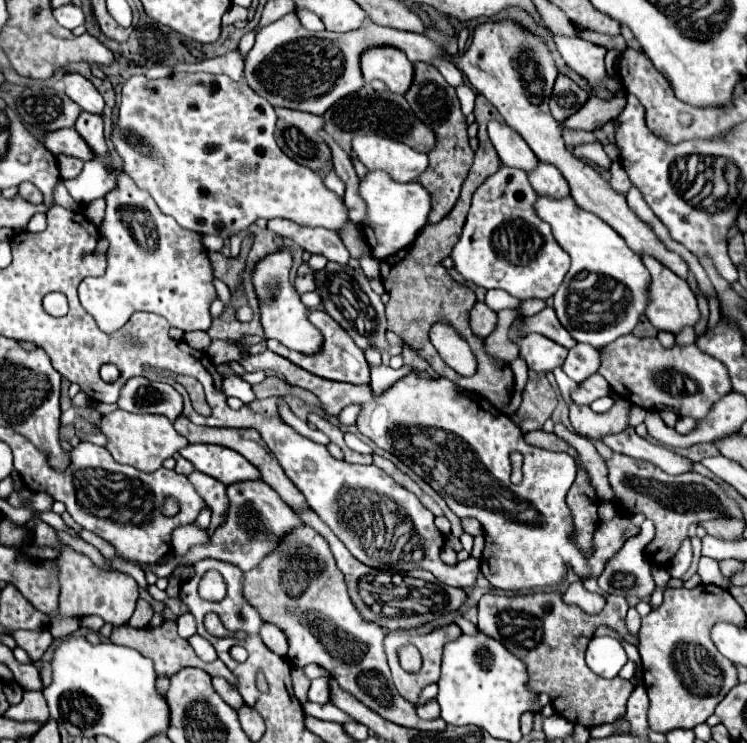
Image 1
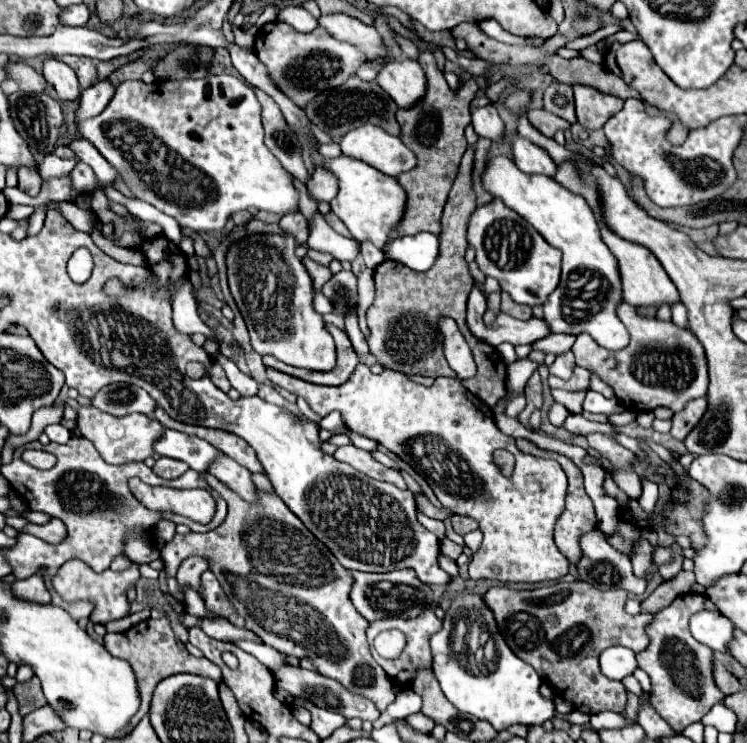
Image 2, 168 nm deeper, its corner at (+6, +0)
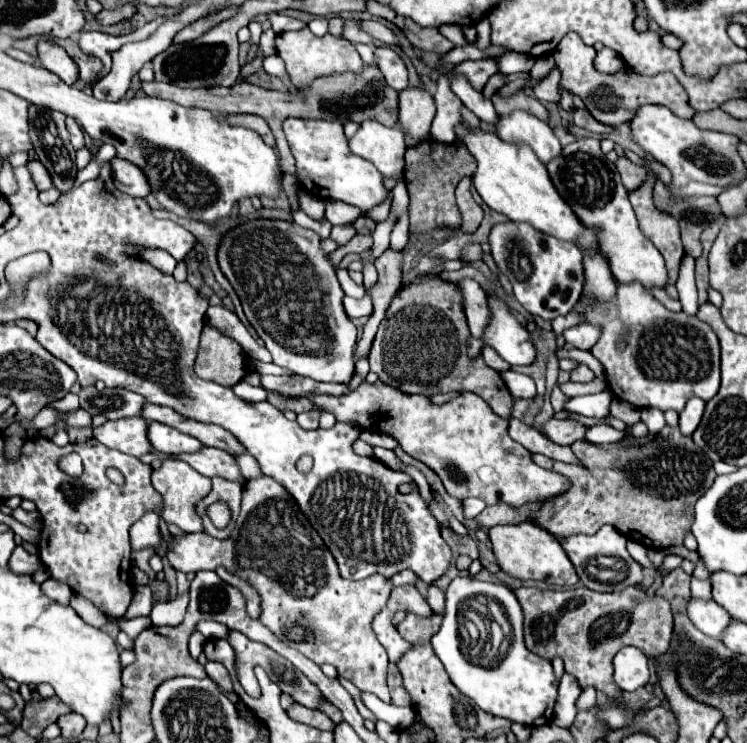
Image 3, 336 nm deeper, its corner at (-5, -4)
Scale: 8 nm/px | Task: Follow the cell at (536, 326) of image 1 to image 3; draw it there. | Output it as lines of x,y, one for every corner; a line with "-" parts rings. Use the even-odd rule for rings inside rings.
462,278
456,282
462,292
462,308
472,336
482,336
482,330
488,326
488,302
482,286
472,278

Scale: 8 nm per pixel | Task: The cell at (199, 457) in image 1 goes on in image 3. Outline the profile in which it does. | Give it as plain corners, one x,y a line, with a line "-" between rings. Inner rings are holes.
150,422
148,424
148,440
150,444
164,452
164,454
180,454
180,452
194,452
194,450
200,450
202,444
188,436
188,434
182,434
166,424
160,424
160,422

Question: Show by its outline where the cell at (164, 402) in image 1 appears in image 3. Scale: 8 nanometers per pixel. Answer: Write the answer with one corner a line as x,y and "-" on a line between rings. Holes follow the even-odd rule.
94,386
80,388
78,398
82,410
90,412
92,416
104,414
108,420
136,416
146,402
142,396
136,396
134,392
128,392
124,388
104,388
96,392

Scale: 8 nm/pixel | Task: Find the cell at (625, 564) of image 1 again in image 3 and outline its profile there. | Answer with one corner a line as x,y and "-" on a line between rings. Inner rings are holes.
602,526
592,536
586,536
586,534
566,536
560,544
566,556
570,558
570,562
574,564
580,582
594,592
616,592
642,582
642,566
628,554
626,536
612,526
-
606,558
608,558
608,564
602,562

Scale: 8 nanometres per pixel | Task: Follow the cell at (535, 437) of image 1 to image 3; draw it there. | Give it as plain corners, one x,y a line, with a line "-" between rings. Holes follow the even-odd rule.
664,426
656,436
654,442
648,444
626,444
624,448
600,448
596,444
590,444
586,440
574,442
574,454
580,460
580,464
564,464
554,462
548,456
534,454
532,460
546,470
554,470
570,480
570,488
554,498
526,504
524,508
512,508
506,504
494,504
488,506
478,518
478,526
492,528
496,524
520,524
524,520
530,520
538,524
540,528
546,528
556,538
572,536
572,534
596,534
600,526
612,524
618,528
626,538
632,538
646,548
668,548
674,544
682,544
684,534
690,530
694,520
694,504
696,500
710,488
710,484
716,480
716,472
712,466
712,460
706,456
706,452
694,444
692,436
684,436
678,426

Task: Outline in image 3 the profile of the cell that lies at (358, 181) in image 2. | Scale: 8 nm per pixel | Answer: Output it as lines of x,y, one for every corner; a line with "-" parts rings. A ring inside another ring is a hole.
286,118
284,134
296,158
296,178
306,192
322,200
336,198
346,204
352,204
360,208
364,216
370,212
370,208
374,208
388,196
388,190
382,184
382,174
376,170
376,166
350,152
342,122

